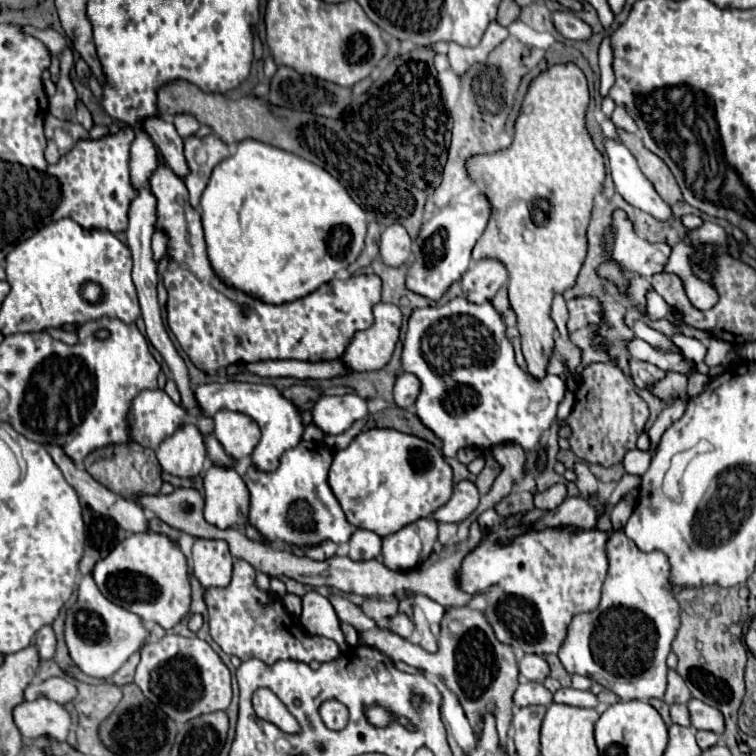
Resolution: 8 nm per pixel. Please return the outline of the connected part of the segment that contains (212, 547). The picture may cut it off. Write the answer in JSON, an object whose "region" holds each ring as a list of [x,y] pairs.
{"region":[[[196,539],[192,547],[194,577],[202,587],[228,587],[232,579],[232,555],[226,541]]]}

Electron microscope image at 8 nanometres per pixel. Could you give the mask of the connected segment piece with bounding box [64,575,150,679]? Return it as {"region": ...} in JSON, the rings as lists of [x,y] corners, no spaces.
{"region":[[[84,575],[78,585],[78,601],[68,609],[64,635],[70,657],[82,673],[96,679],[110,679],[130,655],[142,649],[150,631],[138,615],[108,601],[96,587],[92,575]]]}

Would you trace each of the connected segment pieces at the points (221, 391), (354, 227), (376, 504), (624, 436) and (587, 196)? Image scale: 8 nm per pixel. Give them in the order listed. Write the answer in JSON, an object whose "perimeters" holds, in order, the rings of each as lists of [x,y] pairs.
{"perimeters":[[[[228,381],[228,383],[204,383],[194,387],[194,397],[198,395],[198,407],[202,411],[204,417],[212,417],[216,411],[220,409],[228,409],[228,411],[240,411],[250,415],[252,419],[258,421],[260,429],[262,429],[262,439],[256,445],[254,453],[252,453],[252,463],[258,469],[264,471],[272,471],[278,465],[280,455],[286,449],[292,449],[300,443],[302,439],[302,419],[298,409],[292,405],[292,401],[284,399],[282,393],[274,387],[274,385],[254,385],[254,383],[240,383],[240,381]]],[[[244,139],[238,143],[238,149],[234,155],[230,155],[228,159],[224,159],[222,163],[218,163],[212,171],[212,177],[202,193],[202,201],[200,201],[200,209],[202,209],[202,225],[204,225],[204,235],[206,235],[206,245],[208,245],[208,259],[212,269],[216,271],[216,275],[230,287],[246,293],[246,295],[254,295],[264,303],[288,303],[294,301],[298,297],[304,297],[312,291],[316,291],[322,283],[328,283],[330,279],[334,279],[336,271],[346,269],[350,263],[356,261],[356,257],[360,255],[362,247],[364,247],[364,237],[366,237],[366,213],[348,197],[346,189],[324,169],[320,169],[318,165],[282,151],[278,147],[266,145],[262,141],[256,139]]],[[[368,429],[358,433],[346,449],[334,455],[328,473],[328,483],[338,503],[342,505],[348,521],[354,527],[368,529],[380,537],[396,533],[398,529],[416,519],[430,517],[438,507],[442,507],[452,497],[452,485],[454,485],[452,467],[444,461],[440,449],[436,449],[432,443],[416,435],[406,435],[396,429]]],[[[610,359],[608,363],[590,363],[582,369],[576,389],[576,403],[564,423],[572,429],[572,435],[568,437],[570,449],[582,461],[610,467],[620,463],[626,451],[636,449],[636,445],[628,443],[638,439],[638,435],[644,431],[646,419],[646,401],[642,401],[642,397],[634,391],[634,383],[622,373],[616,359]]],[[[552,65],[536,79],[532,79],[528,87],[514,125],[512,145],[488,155],[472,155],[466,161],[468,177],[490,201],[490,221],[484,235],[474,247],[472,257],[476,261],[490,257],[506,265],[510,275],[508,297],[518,319],[522,353],[528,363],[528,373],[532,373],[534,377],[546,375],[546,365],[554,351],[556,327],[550,317],[552,293],[562,293],[576,283],[578,271],[586,257],[586,227],[590,221],[594,195],[602,191],[602,183],[606,177],[604,159],[594,147],[584,125],[588,101],[588,85],[582,71],[578,71],[574,65]]]]}

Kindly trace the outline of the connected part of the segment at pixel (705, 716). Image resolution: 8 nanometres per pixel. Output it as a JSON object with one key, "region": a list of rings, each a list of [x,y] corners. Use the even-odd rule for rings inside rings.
{"region":[[[692,699],[688,703],[688,709],[692,715],[692,727],[704,729],[704,731],[714,731],[718,735],[724,733],[724,715],[716,707],[710,707],[702,701]]]}

